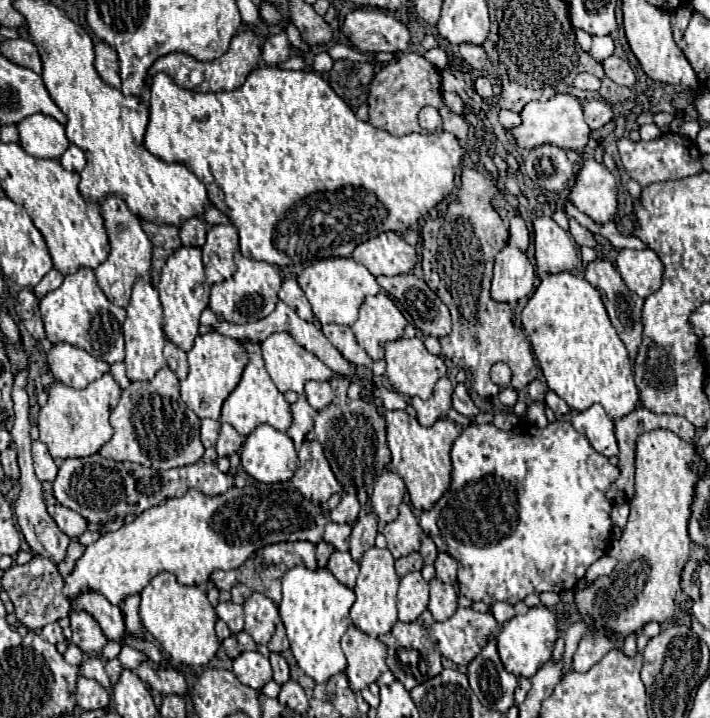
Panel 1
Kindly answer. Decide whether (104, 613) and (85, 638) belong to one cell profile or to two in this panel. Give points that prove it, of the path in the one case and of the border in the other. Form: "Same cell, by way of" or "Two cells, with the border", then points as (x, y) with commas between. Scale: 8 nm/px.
Two cells, with the border (73, 609), (83, 610), (91, 614), (110, 642)

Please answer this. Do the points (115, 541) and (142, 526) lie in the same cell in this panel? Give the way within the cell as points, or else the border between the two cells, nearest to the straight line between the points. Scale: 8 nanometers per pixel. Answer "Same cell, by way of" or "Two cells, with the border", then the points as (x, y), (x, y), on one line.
Same cell, by way of (132, 541)

